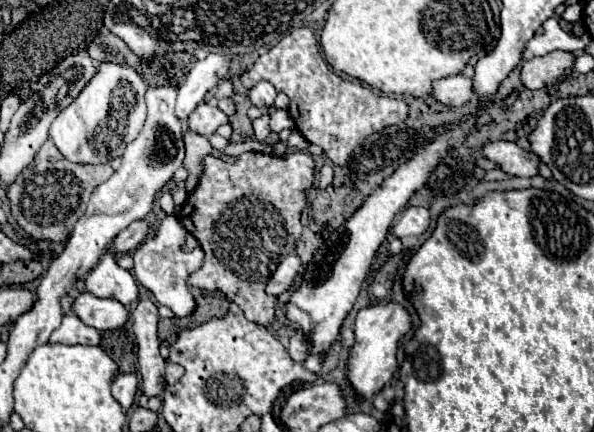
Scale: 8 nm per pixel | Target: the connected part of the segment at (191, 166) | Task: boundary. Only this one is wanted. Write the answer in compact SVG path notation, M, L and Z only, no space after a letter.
M185 132L185 162L183 166L187 168L189 172L189 178L185 182L185 188L187 192L191 192L195 186L197 186L197 180L199 180L199 174L201 174L201 160L211 154L211 144L205 136L199 136L199 134L193 134L193 132Z

